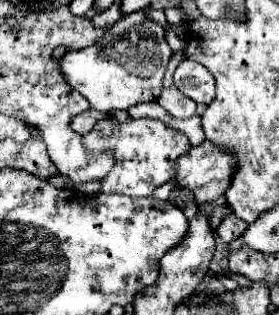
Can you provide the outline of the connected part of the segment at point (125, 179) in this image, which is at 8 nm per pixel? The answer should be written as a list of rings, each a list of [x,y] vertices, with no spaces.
[[[141,118],[141,120],[99,120],[95,122],[93,130],[83,136],[85,148],[91,154],[103,154],[111,152],[115,158],[113,170],[103,178],[101,192],[105,194],[127,194],[131,198],[143,198],[151,196],[151,192],[169,182],[173,178],[173,162],[187,154],[191,148],[187,136],[183,132],[177,132],[169,126],[165,126],[159,120]]]

